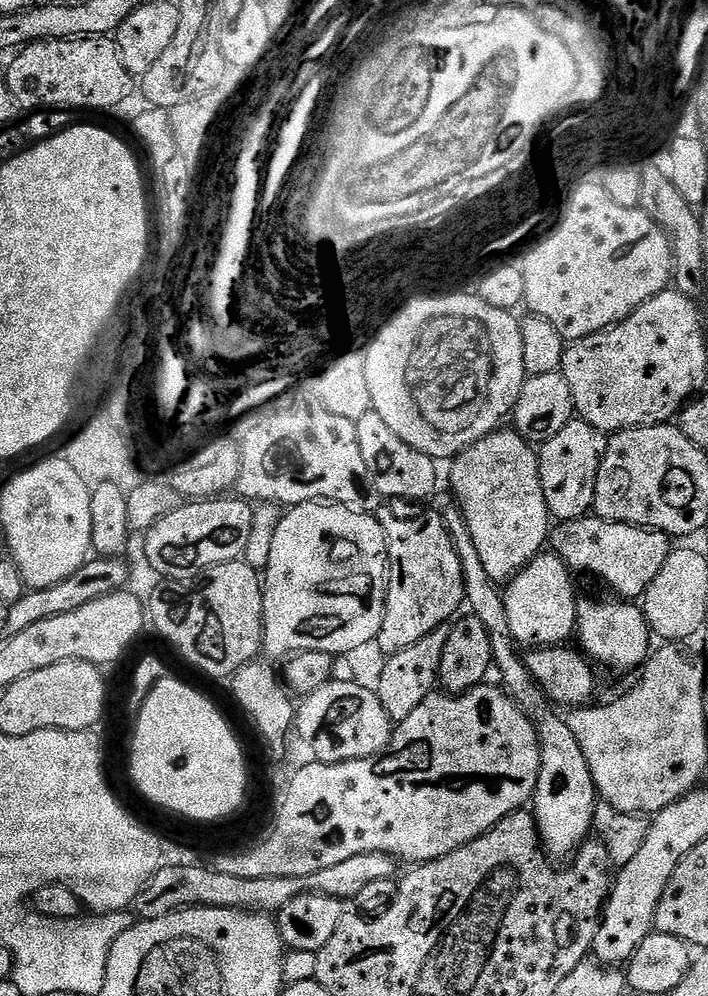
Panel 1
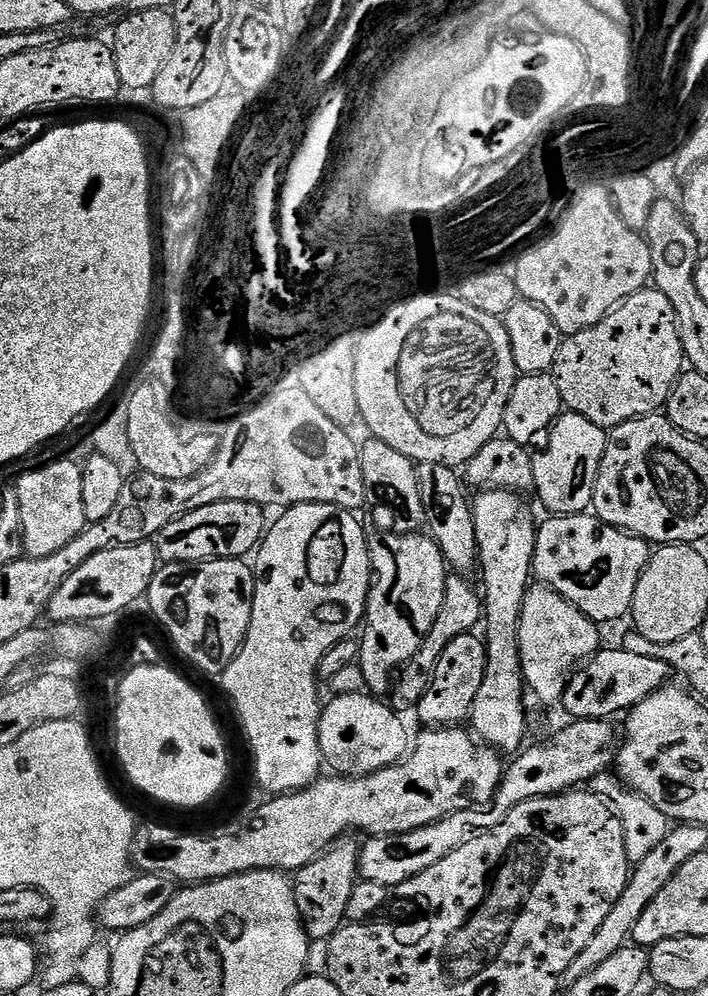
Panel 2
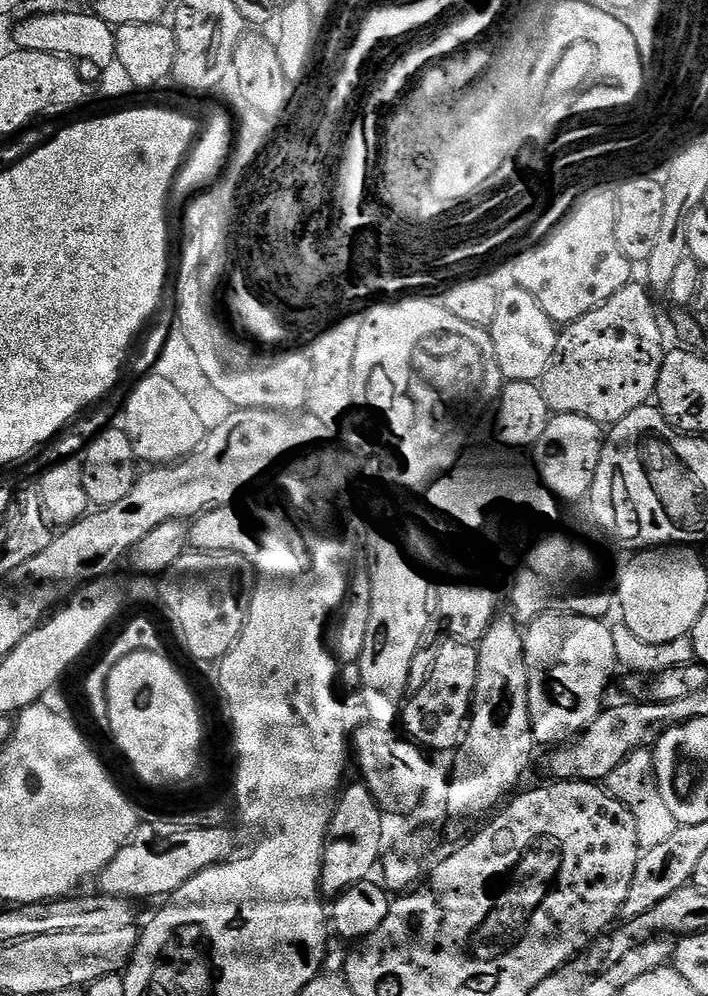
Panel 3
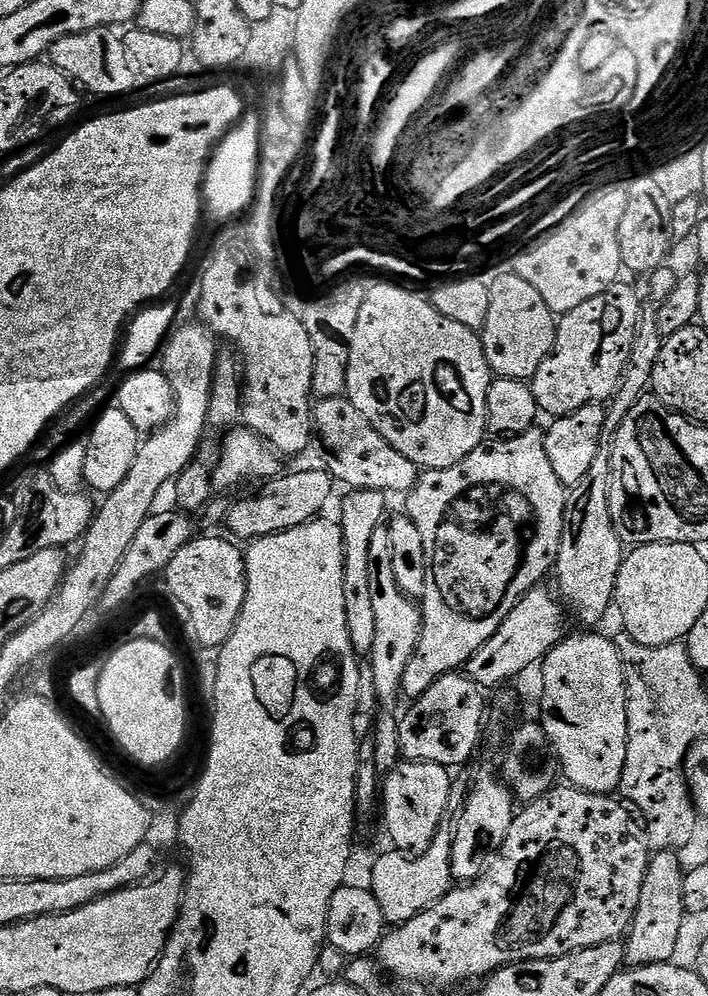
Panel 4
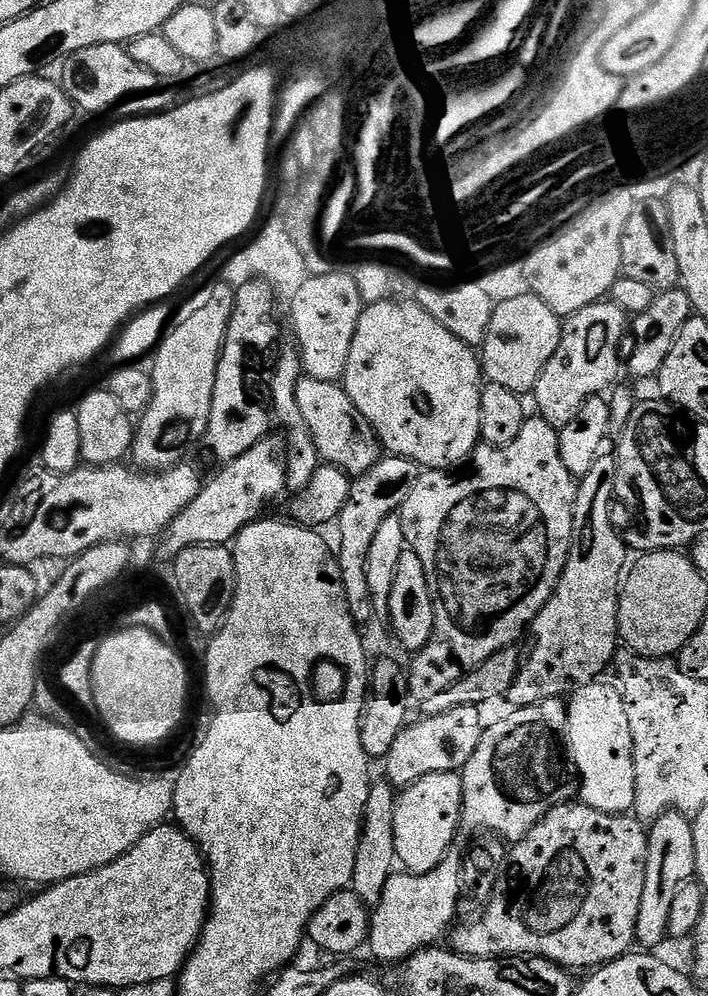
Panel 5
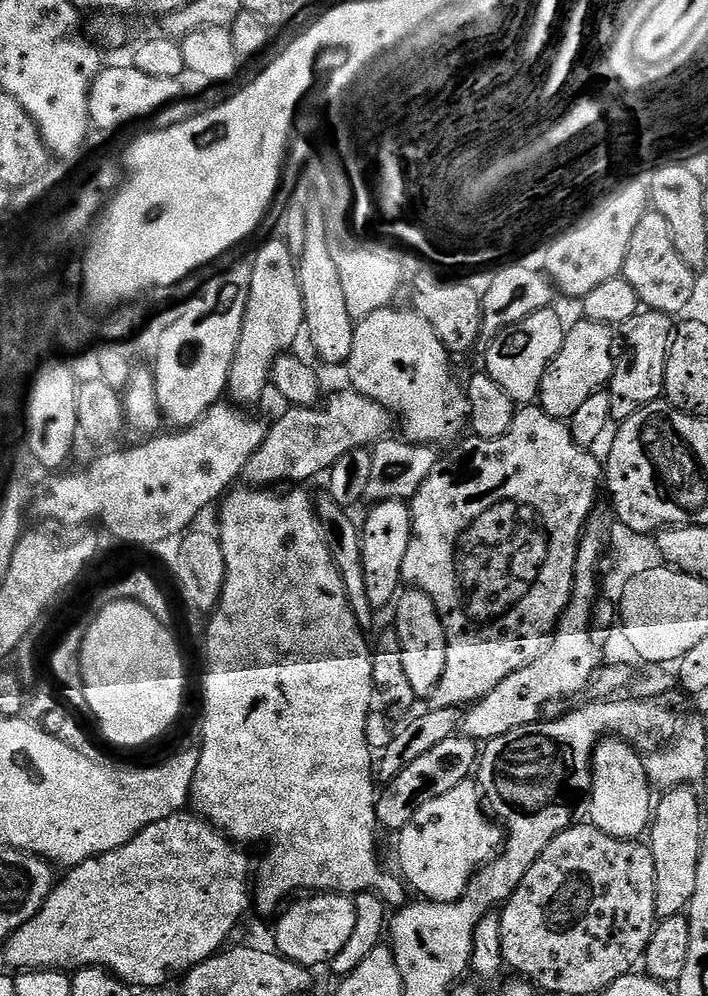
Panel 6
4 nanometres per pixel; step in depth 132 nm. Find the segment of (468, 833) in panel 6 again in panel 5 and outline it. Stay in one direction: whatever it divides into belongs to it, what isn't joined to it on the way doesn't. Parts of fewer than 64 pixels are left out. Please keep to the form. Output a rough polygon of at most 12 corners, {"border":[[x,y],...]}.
{"border":[[454,772],[399,793],[399,863],[427,876],[458,840],[464,791]]}

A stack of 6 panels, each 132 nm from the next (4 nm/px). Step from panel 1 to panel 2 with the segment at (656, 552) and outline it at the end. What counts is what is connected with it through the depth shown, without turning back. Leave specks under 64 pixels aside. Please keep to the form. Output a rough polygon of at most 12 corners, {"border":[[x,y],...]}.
{"border":[[595,514],[536,529],[532,574],[595,624],[631,613],[647,540]]}

